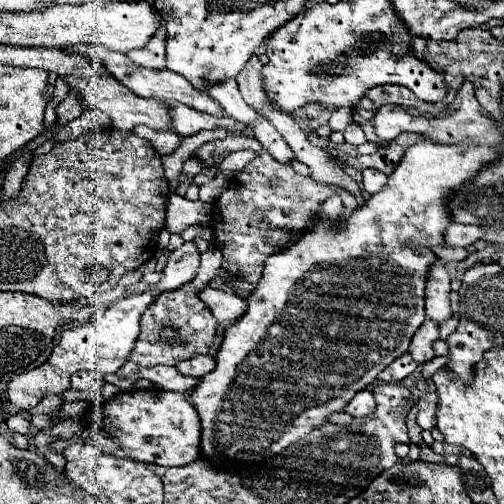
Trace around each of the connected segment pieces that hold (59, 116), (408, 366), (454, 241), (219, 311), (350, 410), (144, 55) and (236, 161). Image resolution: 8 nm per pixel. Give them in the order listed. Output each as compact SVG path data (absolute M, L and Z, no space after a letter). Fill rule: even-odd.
M66 94L66 98L56 106L56 124L66 126L70 120L78 118L80 114L82 114L82 104L78 102L78 98Z
M402 354L396 362L392 362L388 368L384 368L378 374L378 380L380 382L400 382L406 376L410 376L416 368L418 368L418 364L412 360L412 356L410 354Z
M448 224L448 230L444 230L444 246L470 246L476 240L484 236L484 230L480 226L464 226L464 224Z
M204 288L200 292L200 298L212 310L214 318L220 322L222 328L232 326L236 322L236 318L240 318L248 308L244 298L240 298L236 294L222 292L222 290L214 290L214 288Z
M370 390L358 392L358 394L346 404L346 408L344 408L342 412L350 414L350 416L368 416L368 414L372 414L372 412L374 412L374 396L372 396L372 392L370 392Z
M162 23L162 28L157 30L156 34L152 36L152 40L140 48L140 50L132 50L126 56L146 68L166 68L166 27Z
M252 150L232 152L224 158L219 167L227 177L234 178L232 176L236 176L256 156L257 152Z

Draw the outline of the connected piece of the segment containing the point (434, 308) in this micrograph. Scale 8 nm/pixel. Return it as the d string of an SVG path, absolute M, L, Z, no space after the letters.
M438 260L428 270L426 280L426 318L442 324L452 316L450 310L450 276Z

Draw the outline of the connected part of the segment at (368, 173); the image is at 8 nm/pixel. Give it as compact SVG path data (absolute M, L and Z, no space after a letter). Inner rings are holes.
M372 168L364 170L362 176L364 176L364 178L362 178L362 184L364 184L364 190L366 190L368 194L380 192L382 186L386 184L386 180L388 180L386 174L382 174L382 172L378 172L378 170L372 170Z

